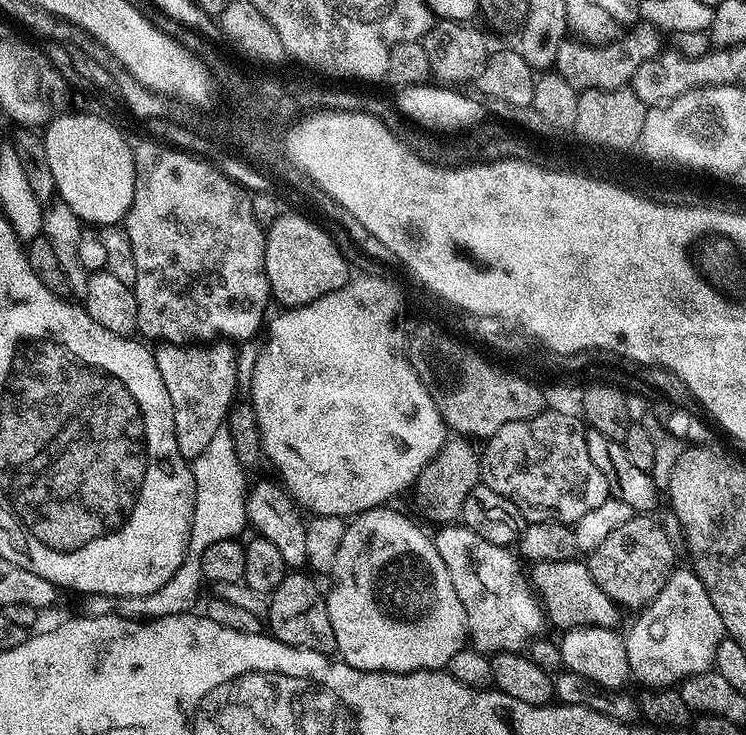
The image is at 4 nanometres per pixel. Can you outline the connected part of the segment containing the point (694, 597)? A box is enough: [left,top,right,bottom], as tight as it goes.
[623,566,726,690]

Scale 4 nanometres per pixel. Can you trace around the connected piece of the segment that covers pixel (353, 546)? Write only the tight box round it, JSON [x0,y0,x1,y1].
[326,506,457,672]

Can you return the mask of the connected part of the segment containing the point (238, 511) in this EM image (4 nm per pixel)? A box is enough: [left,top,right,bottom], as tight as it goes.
[191,427,248,543]

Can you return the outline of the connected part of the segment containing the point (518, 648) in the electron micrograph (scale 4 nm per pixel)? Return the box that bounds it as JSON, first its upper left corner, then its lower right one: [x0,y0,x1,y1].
[434,526,546,654]

